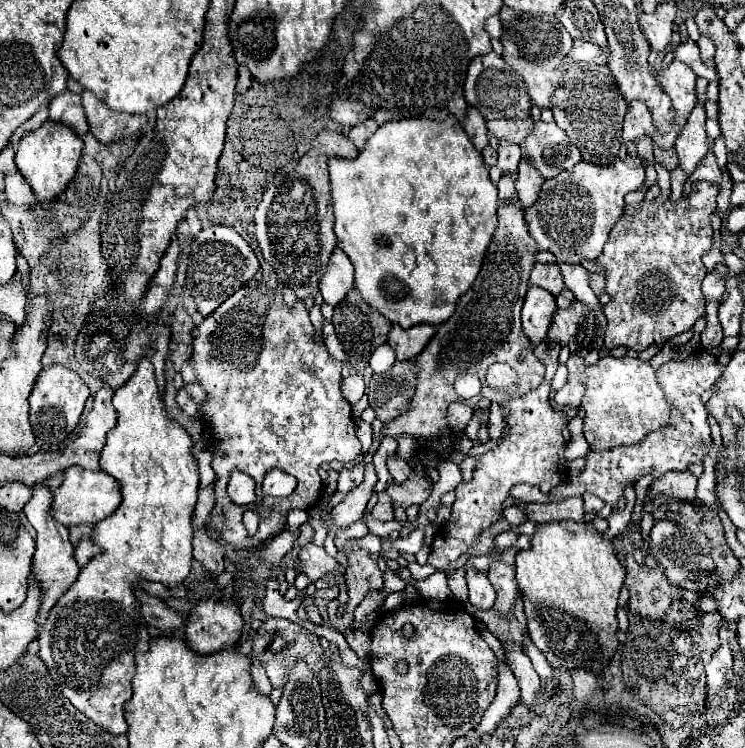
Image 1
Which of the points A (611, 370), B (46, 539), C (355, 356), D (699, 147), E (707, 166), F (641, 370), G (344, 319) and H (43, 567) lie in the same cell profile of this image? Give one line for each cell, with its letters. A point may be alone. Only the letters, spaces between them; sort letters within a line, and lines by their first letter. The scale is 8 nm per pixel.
A F
B H
C G
D
E

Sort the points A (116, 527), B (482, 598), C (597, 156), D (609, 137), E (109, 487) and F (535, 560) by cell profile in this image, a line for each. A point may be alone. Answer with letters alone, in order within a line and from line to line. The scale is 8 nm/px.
A
B
C D
E
F

